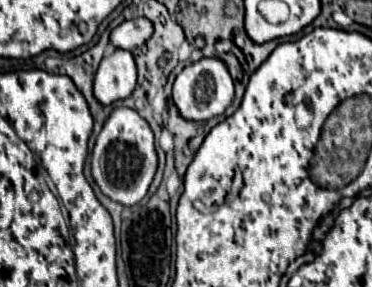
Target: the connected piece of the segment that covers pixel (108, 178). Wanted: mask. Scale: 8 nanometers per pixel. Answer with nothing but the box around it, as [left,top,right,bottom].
[91,107,157,205]

